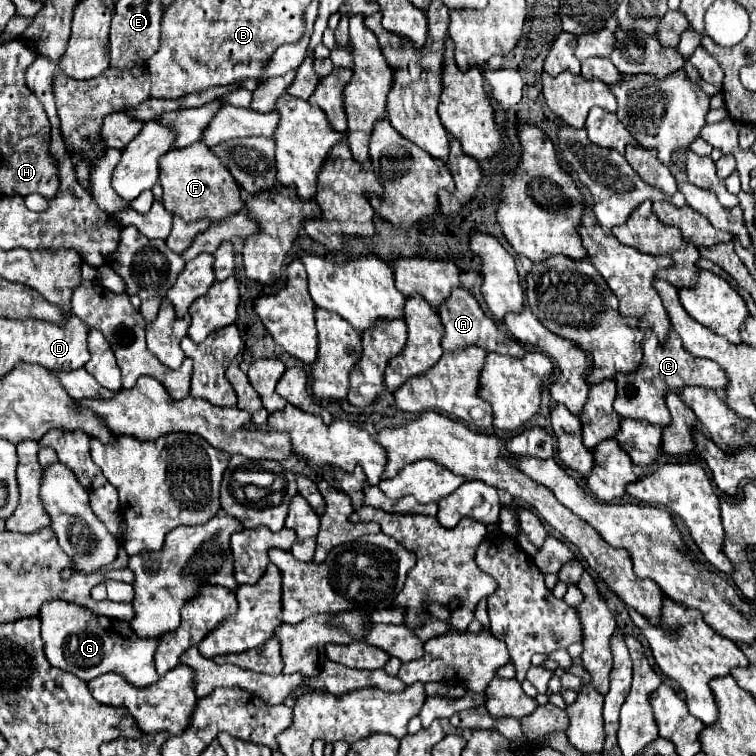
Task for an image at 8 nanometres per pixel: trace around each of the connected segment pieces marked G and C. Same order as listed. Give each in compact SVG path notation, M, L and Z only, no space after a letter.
M49 601L41 607L41 637L45 641L45 655L57 669L69 671L83 681L91 681L101 673L121 673L135 687L147 687L159 679L155 671L155 639L143 639L133 633L125 621L113 621L109 617L97 617L89 609L67 603Z
M671 333L663 343L655 337L649 335L643 341L643 361L633 373L617 373L615 375L615 385L617 385L617 397L615 397L615 411L621 417L627 419L647 419L653 425L669 425L671 415L665 405L665 393L671 389L681 389L685 385L701 385L701 387L711 387L711 389L725 389L727 379L723 369L709 361L709 359L697 359L691 353L685 351L681 345L681 339Z

